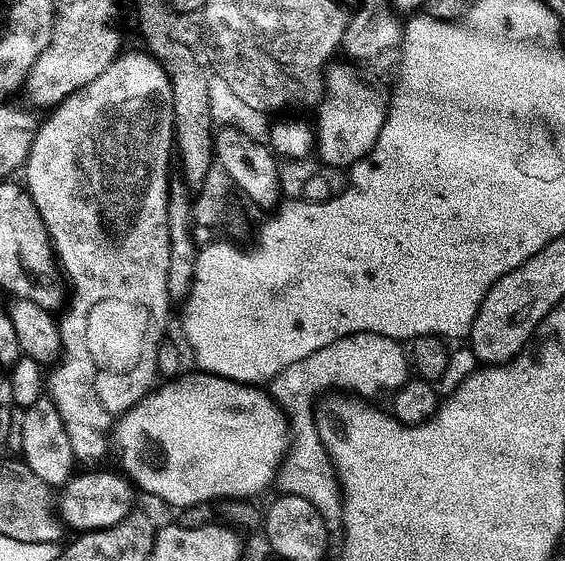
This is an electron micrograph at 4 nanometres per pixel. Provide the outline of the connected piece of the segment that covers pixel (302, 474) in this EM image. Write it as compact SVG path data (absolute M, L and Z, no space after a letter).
M356 334L340 338L340 342L332 342L332 346L316 350L316 354L304 358L304 362L288 366L284 374L272 381L272 395L290 422L291 438L286 461L278 473L277 487L283 495L308 500L323 516L332 534L341 533L345 527L344 498L342 485L338 481L338 471L334 468L318 433L316 405L320 398L335 390L342 394L353 394L358 398L382 396L385 392L394 394L412 376L412 364L408 359L407 349L405 352L402 348L405 347L399 341L384 338L380 334Z

